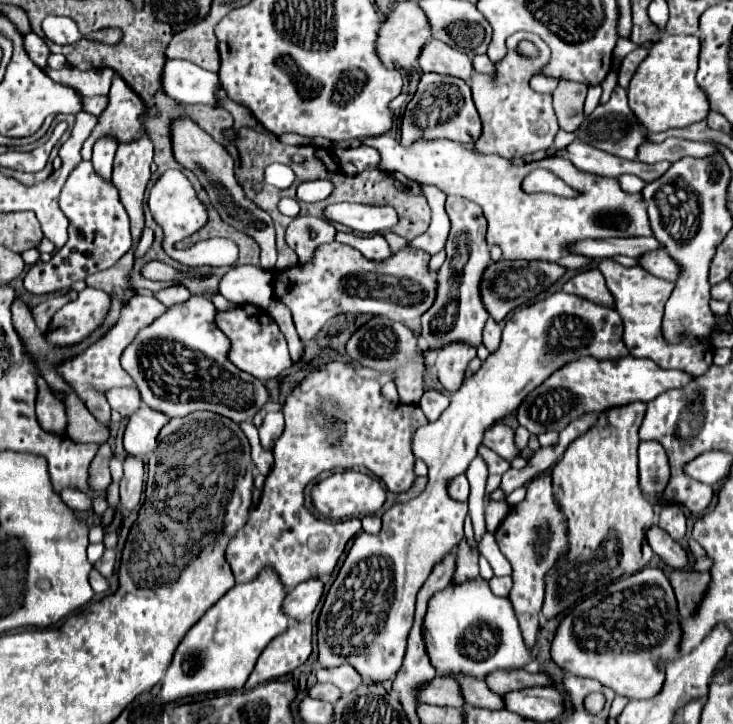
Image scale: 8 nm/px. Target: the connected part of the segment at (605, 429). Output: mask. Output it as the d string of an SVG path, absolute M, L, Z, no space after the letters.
M632 402L626 406L604 410L598 416L596 424L586 434L576 438L572 446L568 446L562 460L556 462L556 466L550 472L556 500L570 524L570 552L566 558L558 562L556 572L550 574L550 582L546 582L548 588L542 608L542 614L546 618L554 618L562 610L596 592L600 586L636 574L650 562L654 554L648 542L644 542L644 526L654 522L654 506L638 488L638 428L642 424L644 414L646 402Z

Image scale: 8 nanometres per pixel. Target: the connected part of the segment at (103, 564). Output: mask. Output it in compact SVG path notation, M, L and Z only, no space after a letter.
M104 550L102 558L94 564L94 568L96 568L104 578L110 578L112 572L114 572L114 550Z

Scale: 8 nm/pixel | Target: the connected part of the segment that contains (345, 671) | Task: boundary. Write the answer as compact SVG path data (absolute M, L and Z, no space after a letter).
M340 664L336 668L318 666L316 668L316 676L318 676L318 682L330 682L330 684L338 686L344 694L356 690L360 686L360 682L362 682L360 674L348 664Z

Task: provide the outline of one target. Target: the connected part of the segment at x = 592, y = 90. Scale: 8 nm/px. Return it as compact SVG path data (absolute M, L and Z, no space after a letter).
M601 85L590 86L584 104L584 117L590 115L598 106L602 94Z

